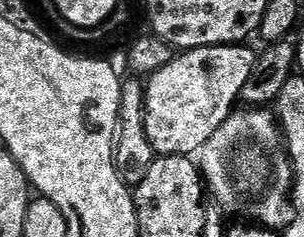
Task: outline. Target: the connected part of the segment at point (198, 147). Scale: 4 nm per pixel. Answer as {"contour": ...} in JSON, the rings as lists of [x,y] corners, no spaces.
{"contour":[[[246,44],[238,45],[218,45],[217,47],[197,47],[196,49],[188,49],[180,52],[178,55],[172,56],[169,63],[165,63],[165,67],[161,67],[156,73],[150,74],[145,81],[145,135],[149,135],[149,143],[155,148],[156,154],[161,157],[191,157],[198,154],[205,147],[205,143],[209,143],[209,139],[213,139],[213,131],[217,131],[217,127],[221,127],[221,123],[225,123],[225,119],[229,119],[229,115],[235,112],[240,104],[243,88],[245,83],[249,83],[249,79],[255,70],[257,60],[256,50],[246,49]]]}

